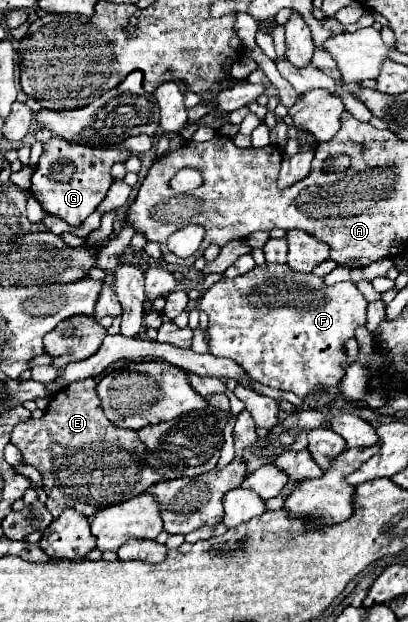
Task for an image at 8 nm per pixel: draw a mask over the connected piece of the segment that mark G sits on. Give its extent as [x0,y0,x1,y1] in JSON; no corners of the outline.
[30,138,130,226]

